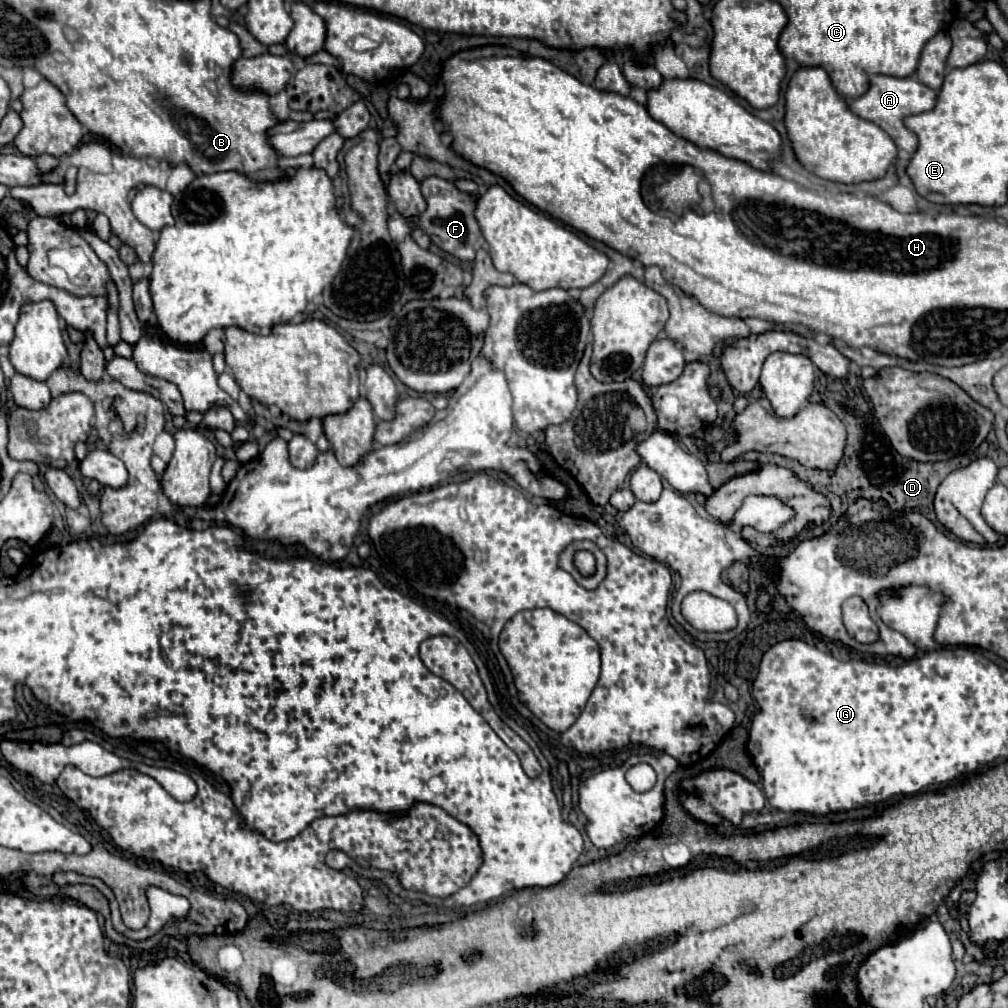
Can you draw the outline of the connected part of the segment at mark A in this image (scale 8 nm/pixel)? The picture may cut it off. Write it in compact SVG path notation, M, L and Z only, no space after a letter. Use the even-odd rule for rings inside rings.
M874 75L870 79L870 87L864 95L856 97L848 109L856 115L856 117L862 117L866 121L872 121L876 123L878 127L882 127L890 139L896 143L896 147L908 151L908 153L914 153L916 147L918 147L918 139L912 131L908 131L902 123L904 117L908 115L916 115L916 113L924 113L924 111L930 111L936 103L936 91L922 85L918 79L914 77L888 77L888 75Z

